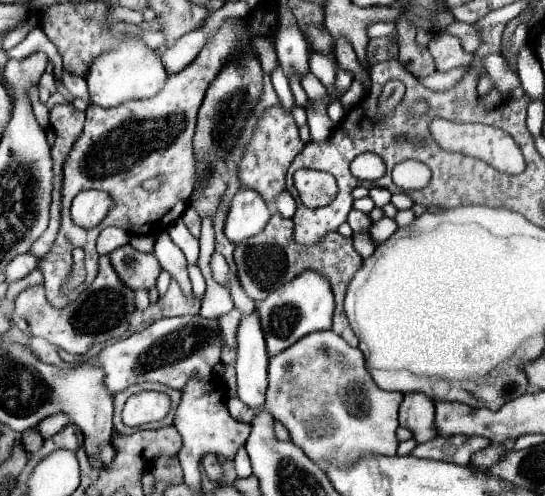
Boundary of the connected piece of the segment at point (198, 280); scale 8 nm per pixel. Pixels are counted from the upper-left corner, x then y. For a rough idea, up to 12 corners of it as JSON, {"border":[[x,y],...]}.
{"border":[[190,265],[190,281],[194,295],[202,297],[206,283],[198,265]]}

